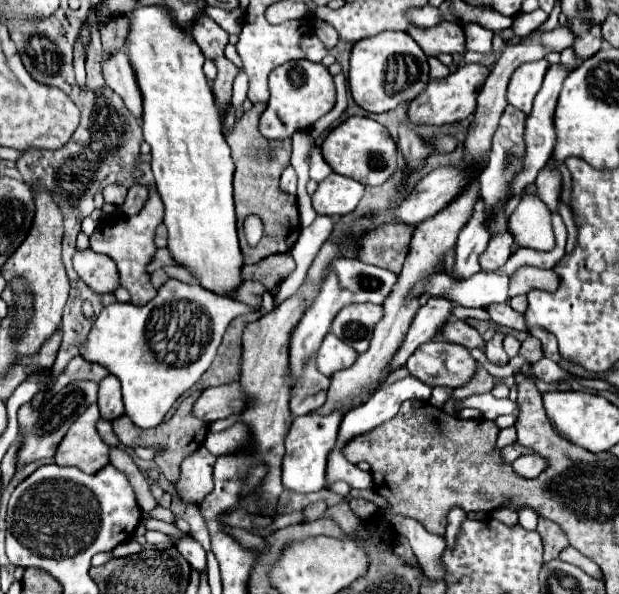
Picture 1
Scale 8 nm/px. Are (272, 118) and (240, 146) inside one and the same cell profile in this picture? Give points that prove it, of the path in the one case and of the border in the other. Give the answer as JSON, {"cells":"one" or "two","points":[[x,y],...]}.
{"cells":"two","points":[[267,103],[267,108],[265,109],[265,112],[261,115],[261,118],[259,120],[260,132],[267,139],[270,140],[286,139]]}

